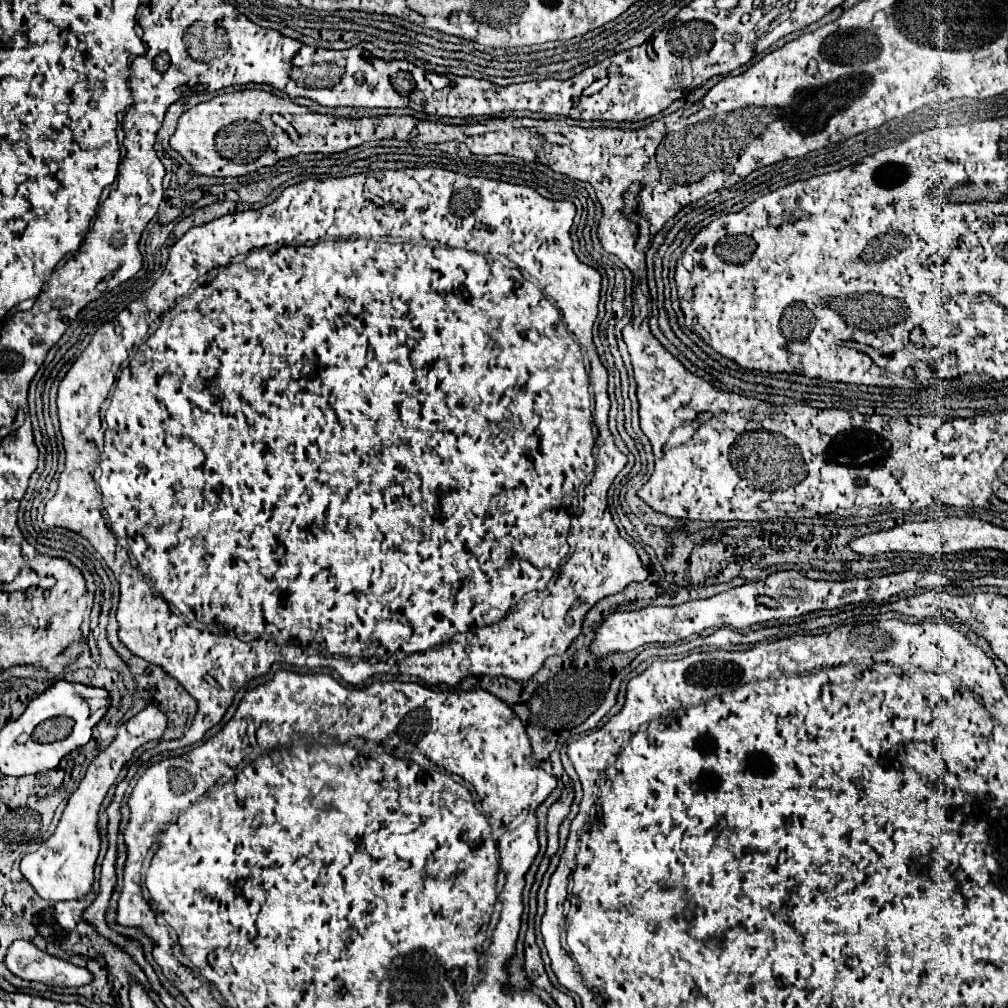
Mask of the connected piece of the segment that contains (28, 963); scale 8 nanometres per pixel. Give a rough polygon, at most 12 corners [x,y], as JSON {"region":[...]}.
{"region":[[14,941],[4,957],[20,979],[80,987],[92,973]]}

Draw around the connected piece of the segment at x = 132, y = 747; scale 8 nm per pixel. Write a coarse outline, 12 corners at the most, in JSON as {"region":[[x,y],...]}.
{"region":[[149,704],[120,725],[72,793],[56,833],[20,871],[46,901],[90,893],[98,809],[132,753],[160,739]]}

